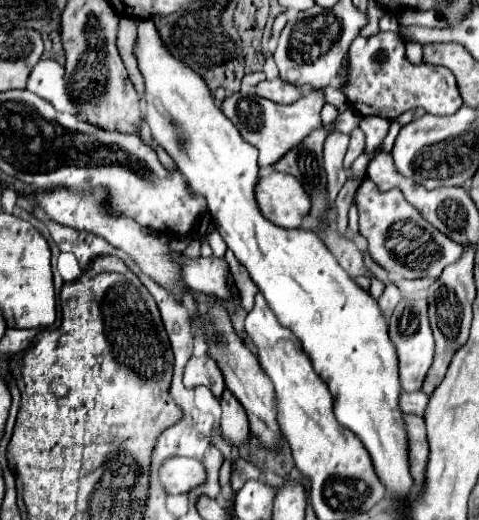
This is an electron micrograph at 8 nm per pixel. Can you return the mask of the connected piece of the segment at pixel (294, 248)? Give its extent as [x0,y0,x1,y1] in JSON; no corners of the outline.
[135,19,413,503]

